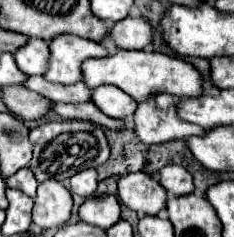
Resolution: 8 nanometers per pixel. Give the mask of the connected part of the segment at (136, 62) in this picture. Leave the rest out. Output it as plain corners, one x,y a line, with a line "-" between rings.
120,49
116,55
110,55
104,59
86,59
82,73
84,73
84,83
88,87
116,85
122,91
126,91
130,97
134,97
138,103
158,93
170,93
178,99
202,95
202,75
196,71
196,67
180,57
164,55
158,51

